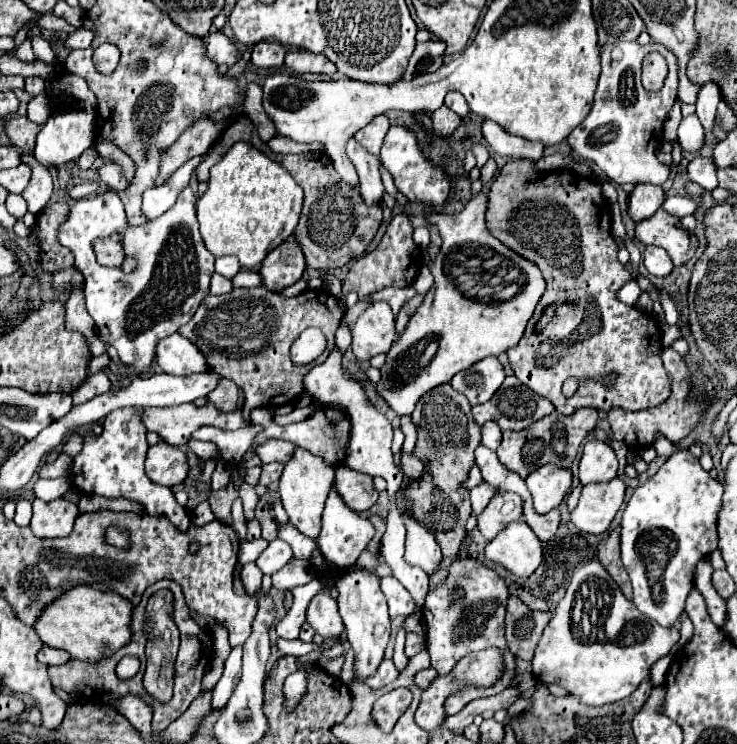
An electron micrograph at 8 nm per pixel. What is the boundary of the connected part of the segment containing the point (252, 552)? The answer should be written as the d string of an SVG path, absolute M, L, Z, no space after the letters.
M258 538L258 540L248 542L248 544L240 544L242 554L238 556L238 566L244 566L246 562L254 562L266 546L268 546L268 542L264 538Z

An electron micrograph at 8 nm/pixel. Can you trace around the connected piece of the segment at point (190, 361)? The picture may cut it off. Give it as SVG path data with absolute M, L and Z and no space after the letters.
M174 332L158 342L156 362L166 374L188 376L194 372L206 372L206 360L198 348L190 340L186 340L180 332Z

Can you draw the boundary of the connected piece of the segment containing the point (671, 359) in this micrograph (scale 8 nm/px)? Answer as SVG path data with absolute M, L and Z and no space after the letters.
M664 348L662 350L662 362L664 362L664 368L670 376L670 382L672 382L672 392L670 396L654 406L654 408L646 408L646 410L640 410L640 412L624 412L620 408L614 408L610 410L608 414L608 422L612 426L612 432L614 432L614 440L620 440L624 442L628 448L632 450L640 450L648 444L652 444L654 440L654 432L662 432L668 440L672 442L678 442L682 440L684 436L690 434L690 430L694 430L694 426L700 422L700 418L704 416L704 404L700 402L692 402L688 400L690 398L690 372L686 368L686 362L682 360L682 356L672 350L672 348Z

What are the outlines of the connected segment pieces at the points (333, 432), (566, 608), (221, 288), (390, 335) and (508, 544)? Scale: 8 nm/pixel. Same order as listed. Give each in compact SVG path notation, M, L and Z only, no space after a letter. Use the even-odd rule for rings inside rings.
M320 406L306 420L292 422L286 426L274 424L268 410L258 408L258 410L252 410L252 422L258 422L264 426L264 432L254 438L254 446L262 444L264 440L270 440L270 438L280 438L280 440L288 440L292 444L298 444L298 446L310 450L312 454L322 458L328 466L336 466L336 464L342 464L346 460L346 448L350 442L350 416L346 414L346 410L342 410L338 406Z
M592 560L572 576L566 596L560 600L552 620L544 628L532 660L532 672L538 682L566 688L570 694L578 696L582 704L612 704L630 696L642 680L650 680L652 664L668 656L678 640L678 628L664 628L648 616L642 616L620 592L618 584L610 578L602 564ZM578 592L582 594L582 602L594 602L594 606L588 606L586 620L582 618L582 606L580 616L574 622L574 602Z
M214 274L210 280L210 294L226 294L232 290L232 282L220 274Z
M372 302L352 326L352 352L358 360L370 360L376 354L388 352L394 338L396 338L396 328L394 328L394 314L390 306L386 302Z
M512 522L488 542L484 554L488 562L504 566L518 578L526 578L542 562L542 542L524 522Z

